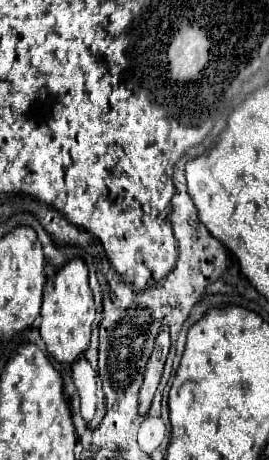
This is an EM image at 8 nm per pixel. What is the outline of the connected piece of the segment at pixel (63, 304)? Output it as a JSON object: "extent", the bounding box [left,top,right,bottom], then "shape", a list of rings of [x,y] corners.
{"extent":[39,258,95,364],"shape":[[[73,258],[61,270],[57,270],[55,278],[47,280],[43,290],[43,306],[41,306],[41,324],[39,332],[49,350],[49,354],[61,364],[77,362],[91,340],[91,324],[95,320],[95,304],[93,294],[87,280],[87,266],[81,258]]]}

